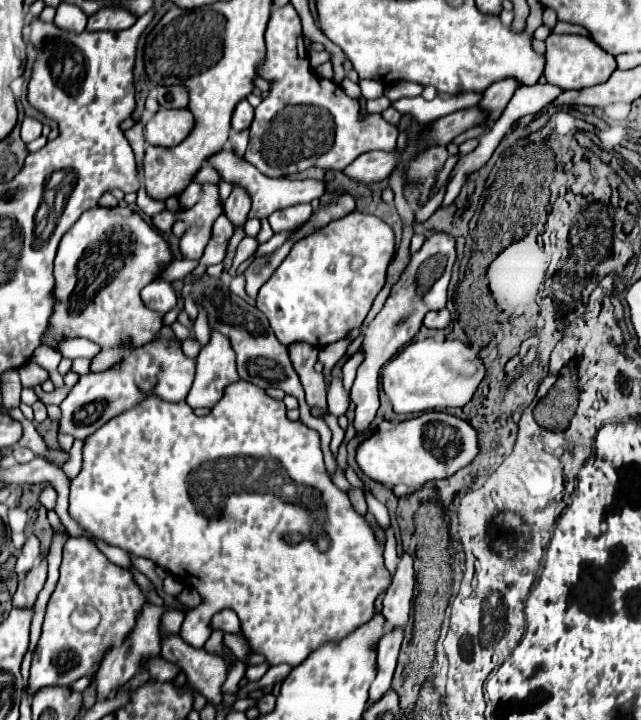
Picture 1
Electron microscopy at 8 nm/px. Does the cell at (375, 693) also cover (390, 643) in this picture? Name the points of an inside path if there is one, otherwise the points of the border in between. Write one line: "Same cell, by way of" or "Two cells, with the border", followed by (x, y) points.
Same cell, by way of (388, 667)

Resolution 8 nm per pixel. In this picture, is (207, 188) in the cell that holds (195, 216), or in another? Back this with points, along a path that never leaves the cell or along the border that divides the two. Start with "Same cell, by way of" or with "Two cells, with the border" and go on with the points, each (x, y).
Same cell, by way of (208, 203)

